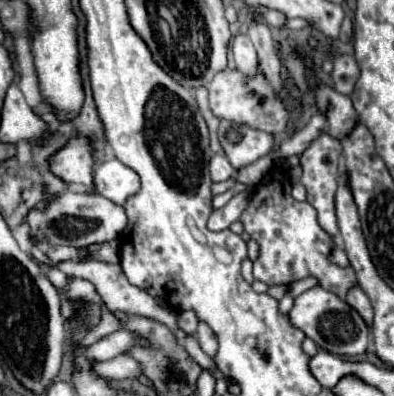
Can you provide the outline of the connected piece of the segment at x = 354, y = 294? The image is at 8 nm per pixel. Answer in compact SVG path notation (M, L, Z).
M358 284L348 290L346 302L348 302L352 308L356 308L356 310L360 312L360 316L366 320L368 326L372 326L372 304L370 304L368 296L364 294L364 290L362 290Z

